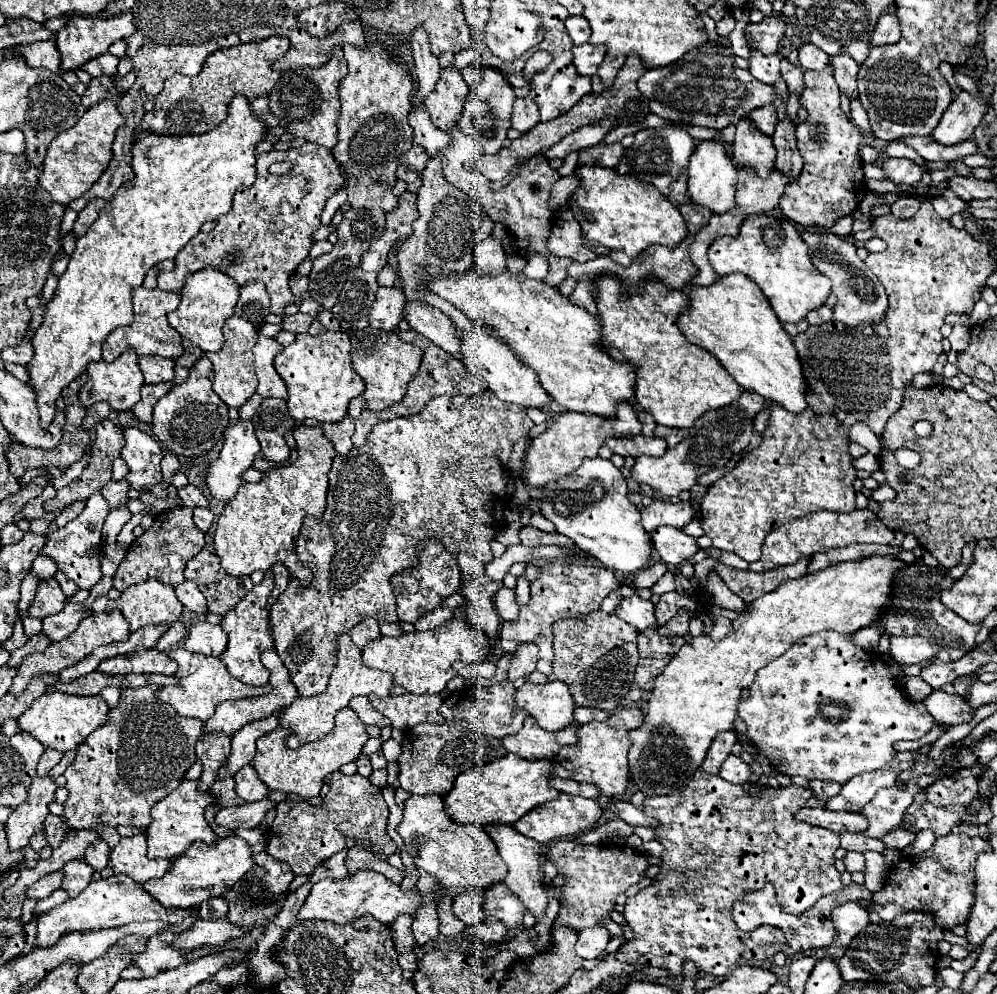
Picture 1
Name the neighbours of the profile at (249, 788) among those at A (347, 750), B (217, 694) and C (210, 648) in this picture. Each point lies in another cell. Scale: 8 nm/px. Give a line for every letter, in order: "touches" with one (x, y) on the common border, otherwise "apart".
A: touches (258, 778)
B: apart
C: apart

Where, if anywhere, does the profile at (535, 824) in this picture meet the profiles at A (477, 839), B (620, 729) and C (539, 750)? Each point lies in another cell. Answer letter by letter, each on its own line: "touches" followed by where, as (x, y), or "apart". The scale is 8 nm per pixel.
A: apart
B: touches (599, 805)
C: apart

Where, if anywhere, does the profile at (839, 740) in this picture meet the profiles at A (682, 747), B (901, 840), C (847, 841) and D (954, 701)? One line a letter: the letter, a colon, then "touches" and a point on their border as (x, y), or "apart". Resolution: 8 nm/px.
A: touches (792, 645)
B: apart
C: apart
D: touches (927, 711)

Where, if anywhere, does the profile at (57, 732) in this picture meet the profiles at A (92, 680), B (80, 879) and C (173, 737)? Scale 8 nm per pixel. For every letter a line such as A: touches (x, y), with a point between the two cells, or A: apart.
A: touches (76, 695)
B: apart
C: touches (96, 729)

